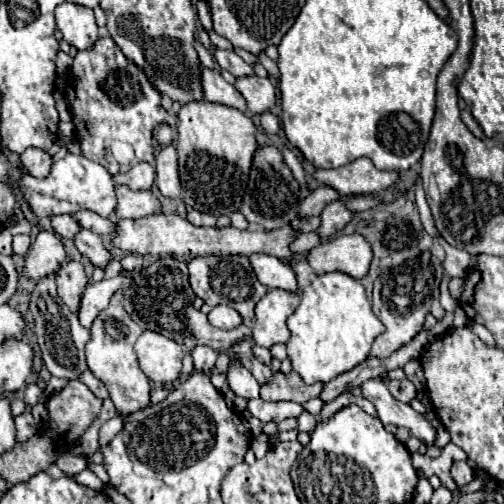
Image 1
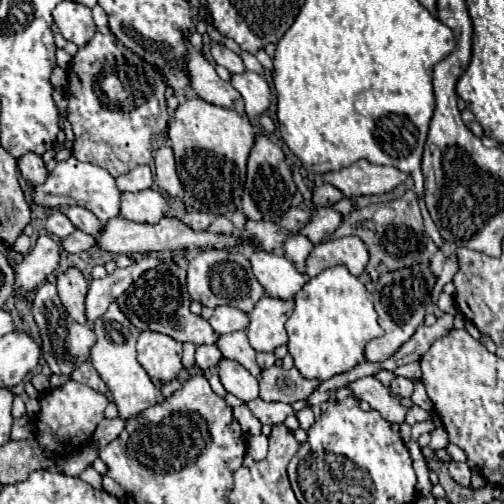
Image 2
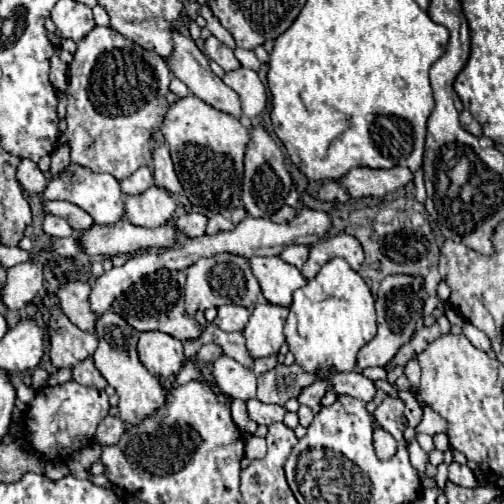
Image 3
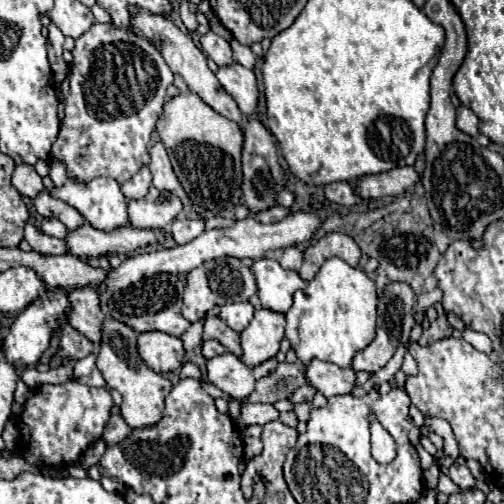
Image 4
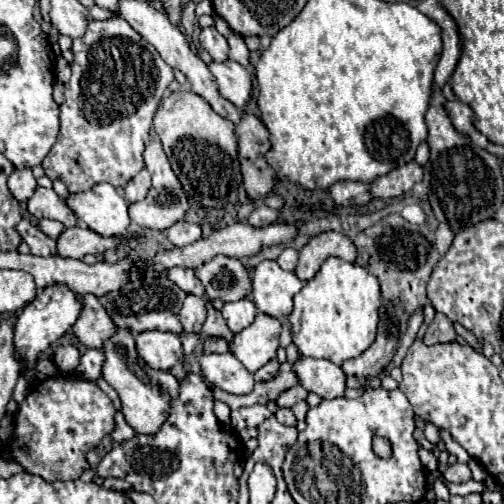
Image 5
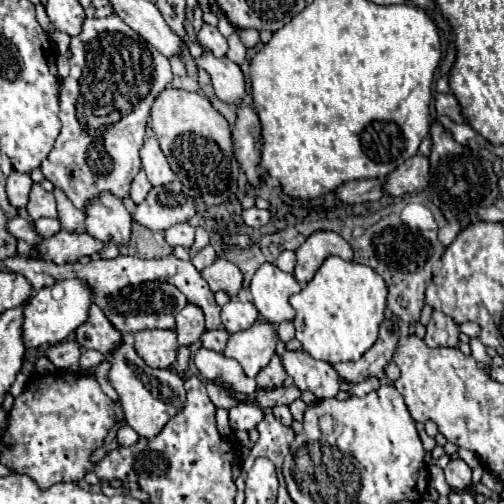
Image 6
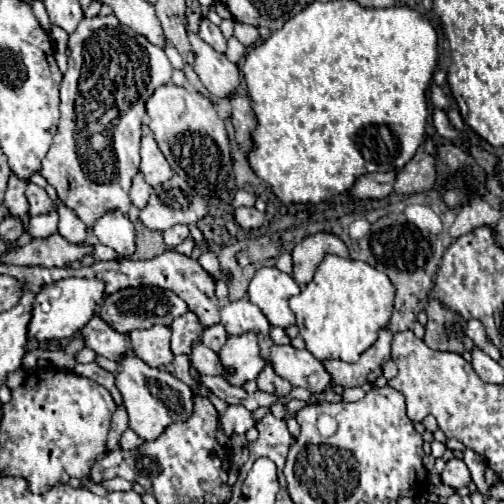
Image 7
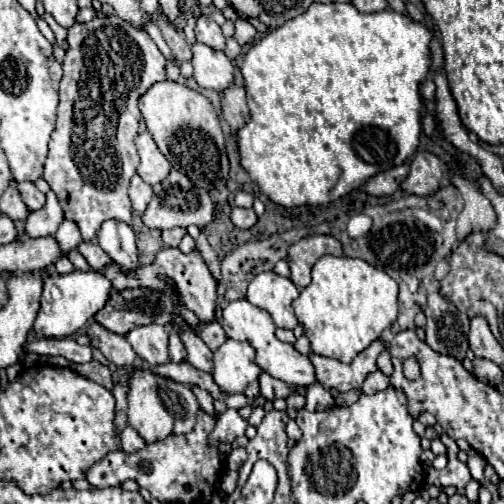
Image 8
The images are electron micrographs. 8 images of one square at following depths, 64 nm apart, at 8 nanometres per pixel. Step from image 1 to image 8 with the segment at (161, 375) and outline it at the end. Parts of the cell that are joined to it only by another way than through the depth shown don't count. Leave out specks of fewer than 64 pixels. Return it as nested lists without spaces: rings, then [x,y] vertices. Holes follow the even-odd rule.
[[[150,324],[144,328],[134,328],[132,332],[126,334],[130,346],[134,352],[148,362],[150,366],[166,364],[170,362],[168,356],[168,330],[158,324]]]

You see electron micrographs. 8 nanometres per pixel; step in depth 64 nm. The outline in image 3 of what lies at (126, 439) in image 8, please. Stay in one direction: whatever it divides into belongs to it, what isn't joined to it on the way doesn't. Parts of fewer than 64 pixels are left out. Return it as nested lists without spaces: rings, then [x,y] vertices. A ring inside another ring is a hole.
[[[106,416],[96,430],[96,442],[100,446],[116,444],[124,432],[126,432],[126,424],[118,416]]]

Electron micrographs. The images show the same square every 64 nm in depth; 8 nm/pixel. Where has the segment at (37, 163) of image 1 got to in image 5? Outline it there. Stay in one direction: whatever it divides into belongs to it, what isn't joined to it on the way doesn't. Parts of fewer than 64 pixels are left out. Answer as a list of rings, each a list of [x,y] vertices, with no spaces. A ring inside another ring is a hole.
[[[16,168],[8,178],[8,188],[10,188],[12,196],[16,196],[16,200],[20,200],[20,202],[26,202],[34,194],[36,186],[38,184],[36,184],[36,178],[30,168],[22,168],[22,170]]]

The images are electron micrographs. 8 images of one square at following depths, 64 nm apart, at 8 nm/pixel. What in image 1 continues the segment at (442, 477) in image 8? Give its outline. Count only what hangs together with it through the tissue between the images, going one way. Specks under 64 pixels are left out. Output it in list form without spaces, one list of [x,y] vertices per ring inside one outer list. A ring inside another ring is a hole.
[[[454,462],[450,474],[452,474],[452,478],[454,478],[454,482],[458,486],[464,486],[464,484],[472,482],[472,478],[474,478],[474,472],[472,472],[472,468],[466,462]]]

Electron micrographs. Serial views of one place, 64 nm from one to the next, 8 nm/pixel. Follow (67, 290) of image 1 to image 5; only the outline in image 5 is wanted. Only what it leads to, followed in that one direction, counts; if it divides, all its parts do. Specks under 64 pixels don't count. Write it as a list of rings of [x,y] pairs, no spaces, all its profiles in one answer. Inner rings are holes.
[[[84,294],[78,298],[82,304],[82,312],[72,326],[72,332],[86,348],[100,348],[100,344],[104,344],[104,340],[112,336],[112,328],[116,326],[94,294]]]

